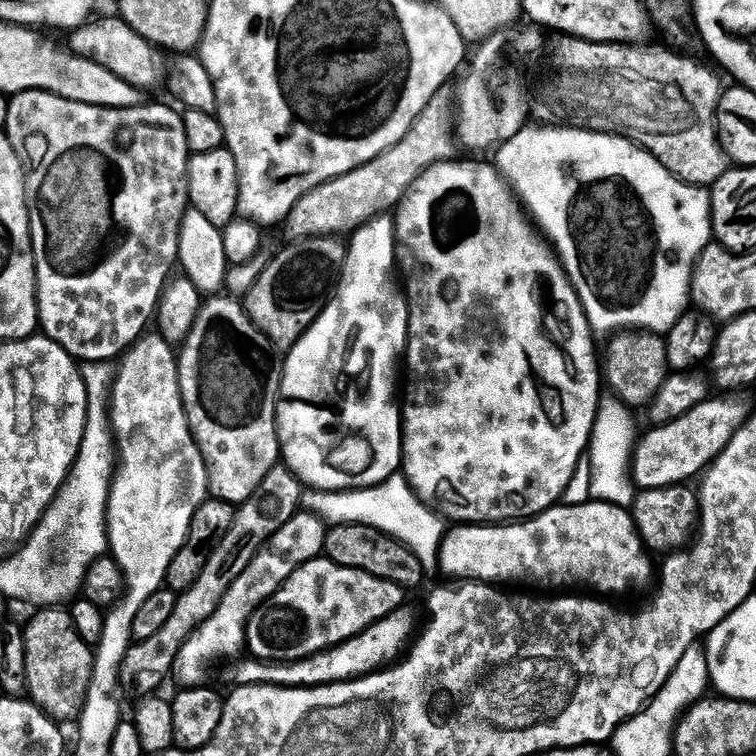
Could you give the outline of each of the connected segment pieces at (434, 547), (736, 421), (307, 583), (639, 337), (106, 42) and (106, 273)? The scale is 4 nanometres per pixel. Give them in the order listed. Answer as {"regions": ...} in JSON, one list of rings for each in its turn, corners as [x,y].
{"regions":[[[[397,474],[373,488],[337,492],[334,500],[336,513],[330,518],[332,524],[361,524],[382,530],[388,536],[403,542],[420,559],[425,573],[432,574],[432,571],[437,571],[440,544],[446,535],[445,521],[439,511],[433,510],[416,495],[416,490],[408,483],[407,476]]],[[[705,398],[682,418],[669,424],[653,427],[644,437],[639,437],[630,463],[630,477],[637,489],[669,488],[675,484],[695,481],[712,461],[724,453],[724,448],[734,438],[746,419],[746,411],[736,400]]],[[[327,558],[311,560],[294,570],[288,581],[252,615],[248,623],[247,651],[257,660],[269,662],[305,660],[399,613],[404,596],[405,589],[394,582],[338,566]]],[[[620,330],[609,340],[608,353],[602,356],[602,376],[612,387],[611,395],[628,406],[647,405],[670,375],[665,337],[647,330]]],[[[114,16],[97,22],[89,22],[69,35],[68,46],[76,55],[98,62],[141,90],[154,87],[165,76],[165,53],[137,34],[121,17]]],[[[17,92],[8,101],[6,135],[8,141],[14,146],[14,150],[20,155],[20,160],[24,163],[24,197],[28,199],[28,221],[32,231],[32,253],[36,259],[36,302],[40,306],[39,327],[42,329],[43,335],[47,336],[49,340],[58,342],[58,346],[65,348],[71,354],[72,359],[77,362],[108,362],[104,360],[114,359],[113,361],[115,361],[117,358],[123,357],[124,353],[133,347],[132,343],[143,334],[144,327],[151,320],[153,323],[160,306],[160,297],[164,295],[166,285],[173,275],[173,273],[171,274],[172,267],[176,268],[178,264],[180,224],[183,222],[184,213],[190,204],[188,199],[188,162],[190,153],[186,142],[183,115],[179,111],[176,113],[174,109],[167,108],[164,104],[148,104],[148,102],[144,102],[138,108],[103,108],[102,106],[90,106],[82,102],[70,102],[66,98],[55,96],[49,92]]]]}

